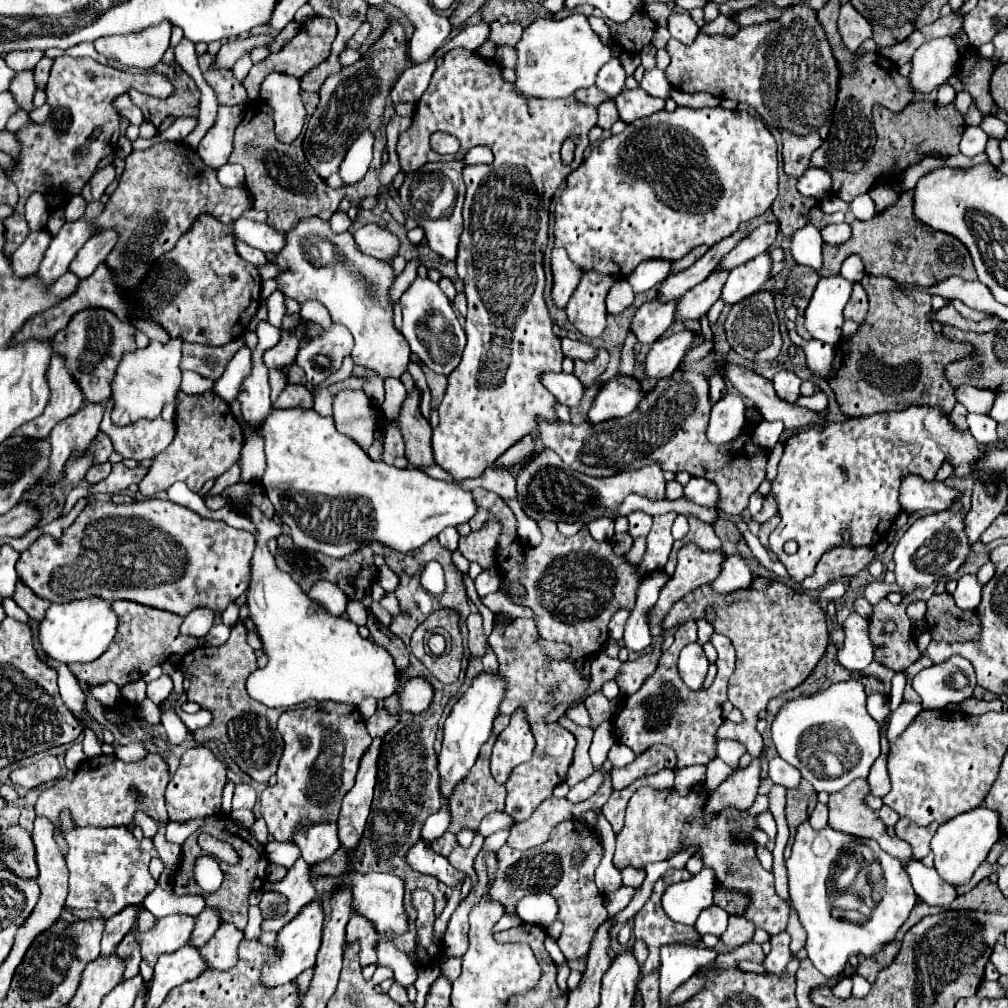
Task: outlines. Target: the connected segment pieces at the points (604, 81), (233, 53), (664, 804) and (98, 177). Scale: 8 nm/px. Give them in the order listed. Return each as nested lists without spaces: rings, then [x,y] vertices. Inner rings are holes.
[[[614,46],[614,50],[616,50],[616,56],[608,64],[604,64],[596,76],[596,88],[602,90],[608,98],[614,98],[616,92],[624,90],[624,80],[626,80],[626,72],[618,60],[618,54],[622,50],[618,46]]]
[[[254,36],[248,40],[230,40],[226,44],[222,44],[220,52],[216,54],[216,68],[224,66],[224,68],[232,68],[236,64],[238,58],[242,58],[244,54],[248,54],[254,48],[260,48],[264,44],[268,44],[268,40],[272,40],[272,36]]]
[[[696,784],[686,796],[682,796],[676,788],[654,790],[650,786],[642,786],[640,790],[636,790],[626,808],[624,828],[616,836],[614,866],[618,870],[626,866],[646,868],[646,864],[650,862],[666,860],[670,852],[682,852],[690,846],[698,846],[696,854],[702,856],[704,868],[714,870],[716,884],[720,888],[750,896],[750,902],[742,916],[754,922],[756,928],[762,928],[770,934],[784,932],[790,916],[790,906],[776,894],[774,874],[762,868],[752,836],[734,836],[758,830],[758,816],[750,816],[748,812],[740,810],[722,810],[720,814],[714,814],[710,822],[702,822],[708,796],[710,794],[704,784]],[[688,816],[692,816],[694,820],[688,822]]]
[[[108,164],[108,166],[104,166],[102,170],[98,170],[98,172],[90,178],[92,198],[94,198],[94,200],[100,200],[100,196],[102,196],[104,190],[106,190],[106,186],[108,186],[110,182],[114,182],[114,178],[116,178],[116,166],[114,166],[114,164]]]

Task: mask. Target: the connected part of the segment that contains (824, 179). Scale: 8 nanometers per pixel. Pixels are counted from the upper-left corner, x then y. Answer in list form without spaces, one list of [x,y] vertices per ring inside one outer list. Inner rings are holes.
[[[808,168],[808,172],[804,172],[804,176],[800,176],[798,190],[804,196],[830,198],[832,196],[832,176],[822,168]]]

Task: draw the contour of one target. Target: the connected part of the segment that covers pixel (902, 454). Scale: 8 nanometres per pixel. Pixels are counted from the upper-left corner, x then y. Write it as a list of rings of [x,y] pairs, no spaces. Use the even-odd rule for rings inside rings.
[[[912,406],[900,412],[884,412],[866,418],[850,418],[844,424],[828,422],[824,428],[812,428],[808,432],[800,432],[786,440],[784,456],[778,464],[778,476],[772,482],[772,492],[778,498],[778,512],[782,516],[776,530],[770,534],[770,550],[780,558],[780,562],[788,568],[788,574],[794,582],[810,576],[820,560],[820,556],[838,546],[842,542],[842,534],[850,532],[850,542],[854,546],[874,546],[880,542],[896,516],[900,514],[898,488],[904,474],[918,474],[924,480],[934,480],[940,464],[944,460],[952,460],[954,474],[972,472],[970,464],[976,462],[984,454],[982,446],[972,438],[970,432],[958,432],[950,418],[940,412],[940,408],[932,406]],[[788,540],[798,542],[798,552],[788,556],[782,546]]]

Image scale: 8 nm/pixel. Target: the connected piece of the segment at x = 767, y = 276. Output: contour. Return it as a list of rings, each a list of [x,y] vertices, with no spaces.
[[[764,252],[752,260],[748,260],[746,264],[740,264],[736,266],[724,288],[722,288],[722,300],[728,304],[736,304],[740,300],[744,300],[744,296],[750,296],[752,292],[758,292],[762,290],[772,278],[772,258],[770,258],[770,252]]]

